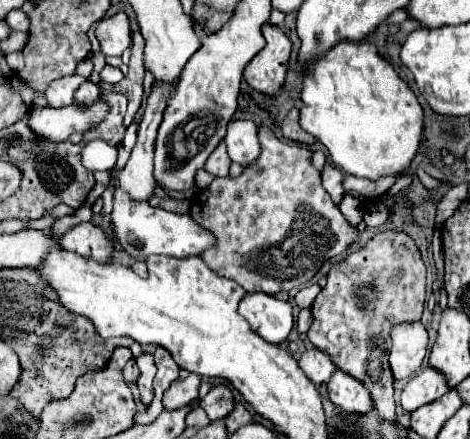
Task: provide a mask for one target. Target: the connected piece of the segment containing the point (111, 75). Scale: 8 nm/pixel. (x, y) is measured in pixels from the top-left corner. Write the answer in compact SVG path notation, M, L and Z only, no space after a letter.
M104 66L98 76L100 76L102 82L108 82L108 84L116 84L116 82L120 82L124 78L122 70L120 68L114 68L114 66Z

